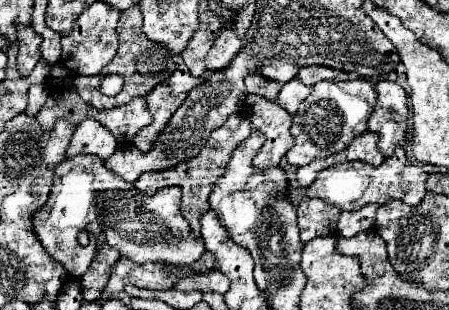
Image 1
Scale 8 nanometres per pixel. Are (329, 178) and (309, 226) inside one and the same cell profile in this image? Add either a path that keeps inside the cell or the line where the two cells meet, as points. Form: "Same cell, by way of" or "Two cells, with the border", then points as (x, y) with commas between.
Two cells, with the border (308, 198), (321, 199), (322, 201), (324, 201), (324, 203), (328, 203), (328, 205), (335, 205), (336, 207), (341, 207), (343, 212)

